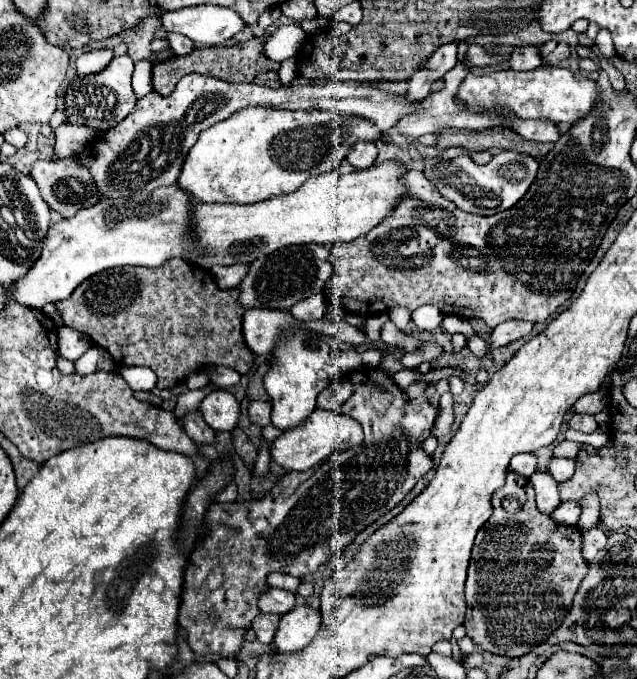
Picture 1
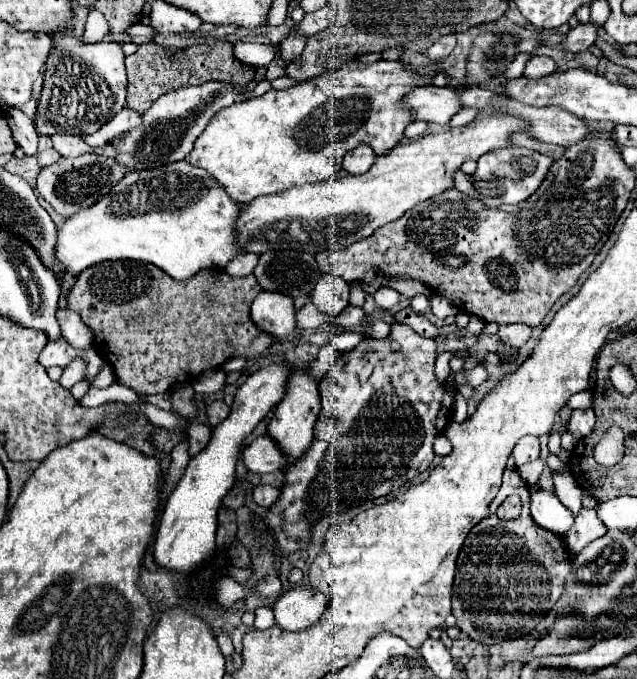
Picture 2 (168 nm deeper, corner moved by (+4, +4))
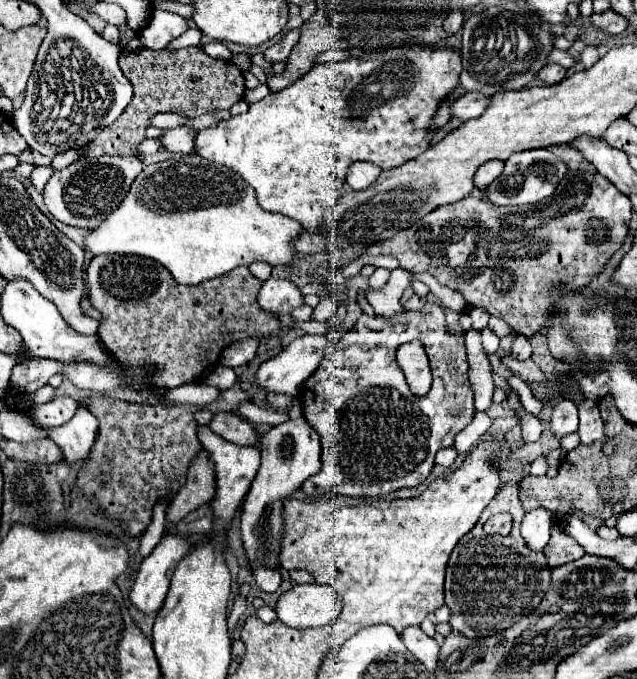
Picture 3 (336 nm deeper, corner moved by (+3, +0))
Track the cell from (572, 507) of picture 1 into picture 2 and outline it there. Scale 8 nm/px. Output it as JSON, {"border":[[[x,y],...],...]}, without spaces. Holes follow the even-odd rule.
{"border":[[[582,507],[574,519],[574,525],[566,533],[565,539],[568,549],[574,555],[578,555],[590,541],[602,537],[604,533],[606,533],[606,527],[598,521],[596,511]]]}

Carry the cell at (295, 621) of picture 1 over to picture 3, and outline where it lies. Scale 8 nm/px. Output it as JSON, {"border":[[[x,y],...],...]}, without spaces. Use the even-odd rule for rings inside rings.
{"border":[[[295,585],[277,601],[277,617],[293,629],[323,627],[341,613],[341,595],[331,585]]]}

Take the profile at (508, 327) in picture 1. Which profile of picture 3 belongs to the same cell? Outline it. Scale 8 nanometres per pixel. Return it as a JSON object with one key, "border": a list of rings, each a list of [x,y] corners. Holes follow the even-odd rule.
{"border":[[[515,335],[513,337],[513,345],[511,345],[511,355],[519,361],[525,361],[531,357],[531,343],[527,337],[523,335]]]}

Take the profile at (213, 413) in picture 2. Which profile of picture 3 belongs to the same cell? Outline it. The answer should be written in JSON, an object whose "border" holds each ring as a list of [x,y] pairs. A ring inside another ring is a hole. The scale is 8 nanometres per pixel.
{"border":[[[215,413],[209,423],[209,429],[237,445],[255,445],[257,443],[255,439],[257,429],[235,413]]]}

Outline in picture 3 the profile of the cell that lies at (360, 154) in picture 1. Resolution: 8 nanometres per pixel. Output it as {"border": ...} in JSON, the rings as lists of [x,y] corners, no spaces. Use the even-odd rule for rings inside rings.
{"border":[[[357,163],[357,165],[351,165],[351,167],[349,167],[347,183],[349,183],[355,191],[361,191],[361,189],[365,189],[367,185],[371,185],[379,175],[381,175],[381,167],[373,165],[373,163]]]}

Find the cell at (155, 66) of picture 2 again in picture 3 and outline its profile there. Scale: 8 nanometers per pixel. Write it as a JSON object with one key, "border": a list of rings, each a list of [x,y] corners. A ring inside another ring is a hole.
{"border":[[[199,47],[185,49],[139,49],[119,55],[119,67],[123,75],[135,87],[135,97],[127,105],[125,113],[109,127],[105,127],[89,145],[83,147],[85,157],[101,155],[137,155],[139,143],[145,139],[145,129],[155,113],[177,113],[183,117],[199,117],[215,109],[229,109],[243,99],[245,79],[237,65],[231,61],[211,59]]]}

